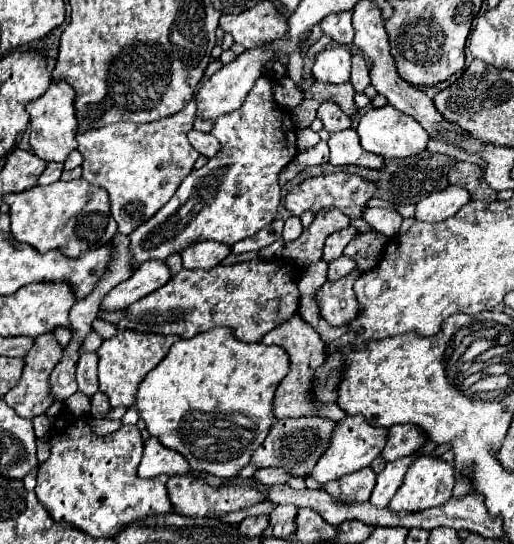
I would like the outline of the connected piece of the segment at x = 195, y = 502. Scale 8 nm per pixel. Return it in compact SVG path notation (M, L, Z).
M177 475L167 481L167 491L169 491L169 501L173 505L175 513L189 515L189 517L225 517L231 511L239 511L245 507L251 507L259 501L265 499L265 495L253 487L243 487L243 485L227 485L227 487L209 487L207 483L201 483L195 475Z

